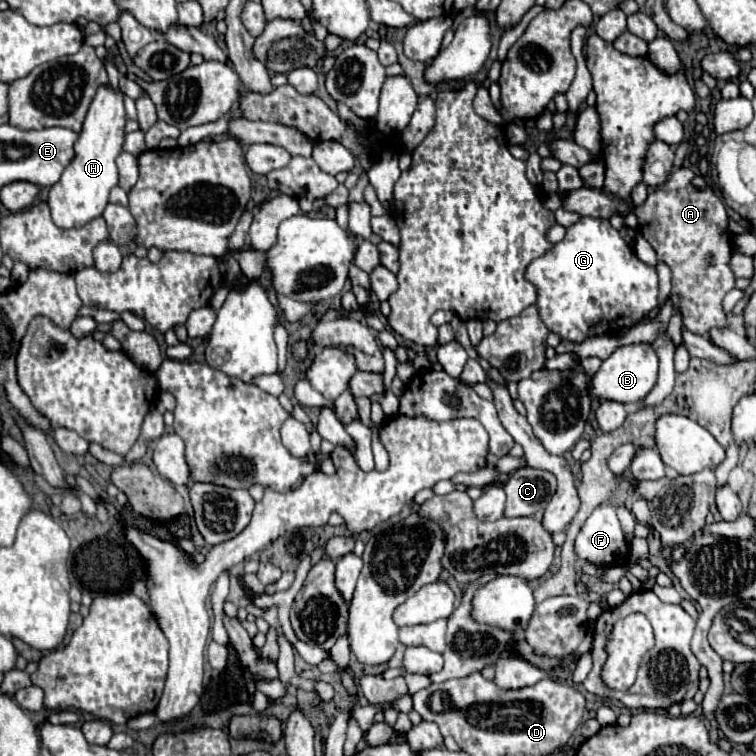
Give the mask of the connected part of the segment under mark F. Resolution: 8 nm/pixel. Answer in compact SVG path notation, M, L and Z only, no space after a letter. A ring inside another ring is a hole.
M611 504L597 506L585 520L575 540L575 554L581 560L599 566L619 566L627 560L629 540L625 538Z

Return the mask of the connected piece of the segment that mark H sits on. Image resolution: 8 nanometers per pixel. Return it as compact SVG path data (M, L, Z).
M101 86L89 106L89 112L83 122L83 130L79 132L77 144L73 146L75 156L73 160L65 166L63 176L57 184L51 186L49 190L49 208L51 208L51 218L59 228L79 228L85 226L89 220L97 218L103 214L107 202L109 202L109 192L113 186L117 186L119 172L117 172L117 156L123 152L123 142L125 142L125 104L123 104L123 92L115 90L113 86Z

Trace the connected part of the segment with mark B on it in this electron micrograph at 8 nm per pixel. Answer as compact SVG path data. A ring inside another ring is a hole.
M631 344L617 348L607 360L603 360L601 368L591 376L589 396L597 400L613 400L621 404L641 402L657 380L657 354L649 344Z

